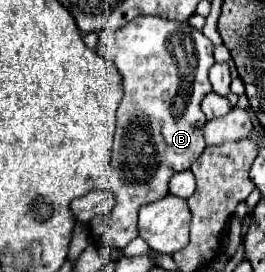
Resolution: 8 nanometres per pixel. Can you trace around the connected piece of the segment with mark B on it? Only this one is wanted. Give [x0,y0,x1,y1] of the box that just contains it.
[98,17,214,249]

